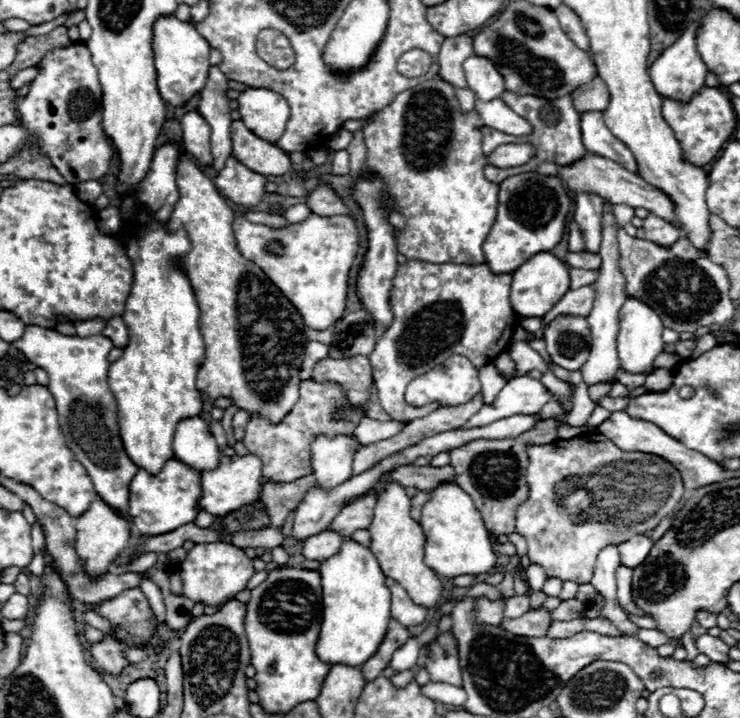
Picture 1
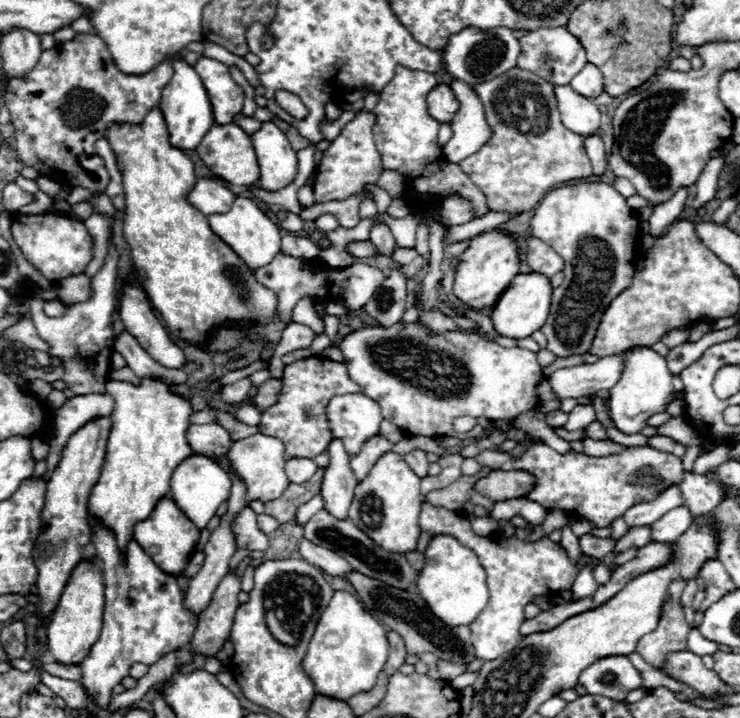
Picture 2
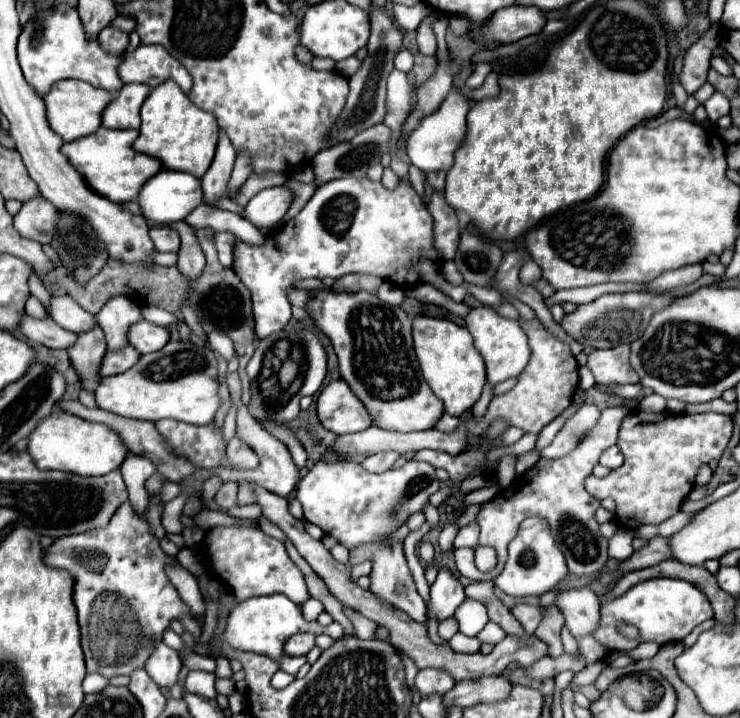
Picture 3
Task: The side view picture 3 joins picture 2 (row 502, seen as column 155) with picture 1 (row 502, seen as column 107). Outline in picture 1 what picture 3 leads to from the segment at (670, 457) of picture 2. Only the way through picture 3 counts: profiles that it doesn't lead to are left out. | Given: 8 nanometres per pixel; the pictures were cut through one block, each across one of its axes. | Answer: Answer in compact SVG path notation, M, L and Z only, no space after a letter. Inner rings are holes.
M596 432L572 440L556 440L550 446L528 446L526 480L530 498L518 508L516 532L528 542L528 558L532 564L542 566L548 578L562 578L576 584L590 582L596 556L604 546L622 544L636 534L650 532L684 496L682 478L670 462L644 452L622 452L612 440Z

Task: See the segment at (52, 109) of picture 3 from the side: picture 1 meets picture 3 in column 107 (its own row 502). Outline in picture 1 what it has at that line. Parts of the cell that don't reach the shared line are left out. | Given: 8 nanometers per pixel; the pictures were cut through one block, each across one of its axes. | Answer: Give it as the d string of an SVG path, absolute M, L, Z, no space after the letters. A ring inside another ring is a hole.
M94 498L90 502L90 508L76 518L76 552L86 568L88 574L102 574L106 572L114 558L120 554L126 554L130 548L130 534L132 534L132 520L122 516L120 512L114 512L102 498Z

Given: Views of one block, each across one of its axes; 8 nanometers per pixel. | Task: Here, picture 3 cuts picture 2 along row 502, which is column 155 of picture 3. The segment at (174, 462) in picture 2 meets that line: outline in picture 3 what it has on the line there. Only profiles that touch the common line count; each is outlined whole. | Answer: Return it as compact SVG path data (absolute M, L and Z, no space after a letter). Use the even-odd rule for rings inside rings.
M168 80L150 92L150 96L142 106L140 136L134 142L134 148L138 152L162 160L166 168L188 172L200 180L214 158L216 142L218 142L216 116L212 116L212 112L200 110L198 106L192 106L188 96L176 86L176 82Z

